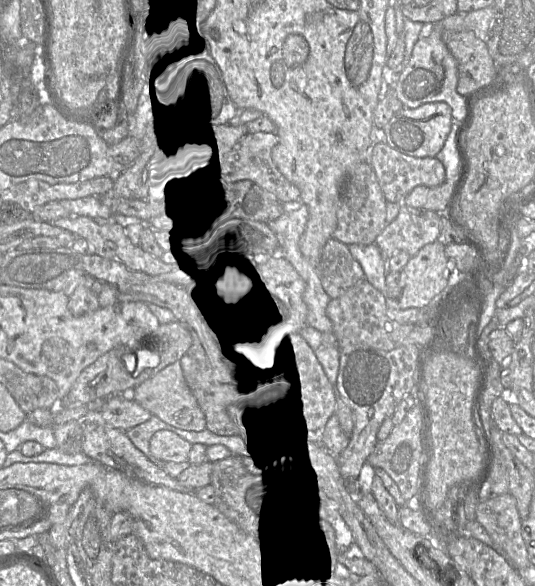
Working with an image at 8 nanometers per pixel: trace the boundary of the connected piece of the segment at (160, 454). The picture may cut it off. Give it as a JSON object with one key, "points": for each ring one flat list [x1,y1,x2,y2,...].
{"points":[[179,429,160,430,150,441,151,449,158,459,168,463,188,462,193,444,179,435]]}

